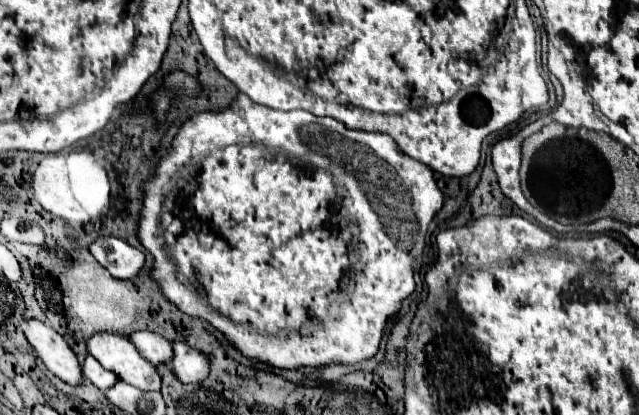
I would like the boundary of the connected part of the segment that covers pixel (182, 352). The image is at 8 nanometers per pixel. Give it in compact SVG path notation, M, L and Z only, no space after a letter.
M174 342L172 350L174 358L170 370L182 384L196 384L208 376L208 358L202 352L180 342Z

